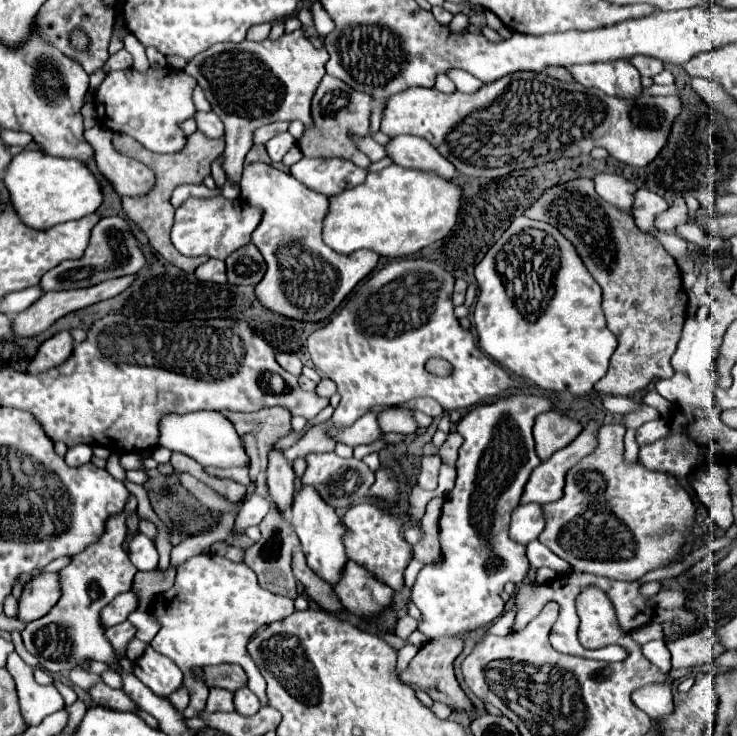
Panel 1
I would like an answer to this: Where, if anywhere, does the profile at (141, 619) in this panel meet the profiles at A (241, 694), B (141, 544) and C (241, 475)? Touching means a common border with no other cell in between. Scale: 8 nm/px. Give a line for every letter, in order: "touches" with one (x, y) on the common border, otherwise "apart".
A: apart
B: apart
C: apart

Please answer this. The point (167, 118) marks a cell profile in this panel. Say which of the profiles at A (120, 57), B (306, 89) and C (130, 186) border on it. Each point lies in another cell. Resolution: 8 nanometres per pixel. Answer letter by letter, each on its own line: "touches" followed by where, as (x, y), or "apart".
A: touches (119, 70)
B: touches (191, 76)
C: touches (105, 127)

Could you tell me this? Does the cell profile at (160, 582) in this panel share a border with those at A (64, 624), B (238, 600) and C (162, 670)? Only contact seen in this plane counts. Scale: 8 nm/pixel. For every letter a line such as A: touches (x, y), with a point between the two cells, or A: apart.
A: touches (133, 580)
B: touches (163, 592)
C: apart

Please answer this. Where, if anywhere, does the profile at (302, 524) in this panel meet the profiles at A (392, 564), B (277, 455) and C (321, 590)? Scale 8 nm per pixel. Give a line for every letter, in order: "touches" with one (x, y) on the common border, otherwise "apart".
A: touches (342, 537)
B: touches (291, 502)
C: touches (313, 569)

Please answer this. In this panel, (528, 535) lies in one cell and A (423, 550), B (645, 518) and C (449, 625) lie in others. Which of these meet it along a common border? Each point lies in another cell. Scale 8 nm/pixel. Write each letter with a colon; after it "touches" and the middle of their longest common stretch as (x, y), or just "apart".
A: apart
B: touches (544, 521)
C: touches (508, 529)

